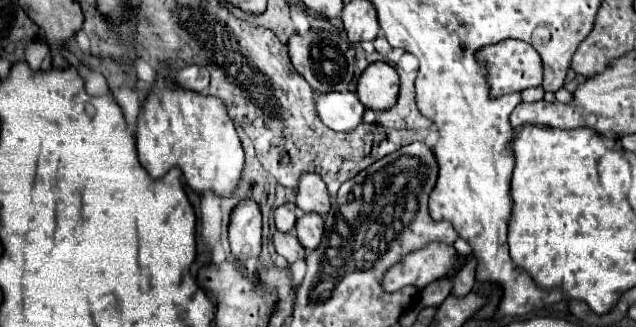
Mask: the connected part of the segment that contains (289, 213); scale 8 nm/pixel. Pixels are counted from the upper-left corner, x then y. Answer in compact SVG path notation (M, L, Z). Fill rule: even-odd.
M293 202L281 204L275 210L275 226L277 226L279 232L291 232L295 228L295 222L297 222L297 214L295 214L295 204Z

